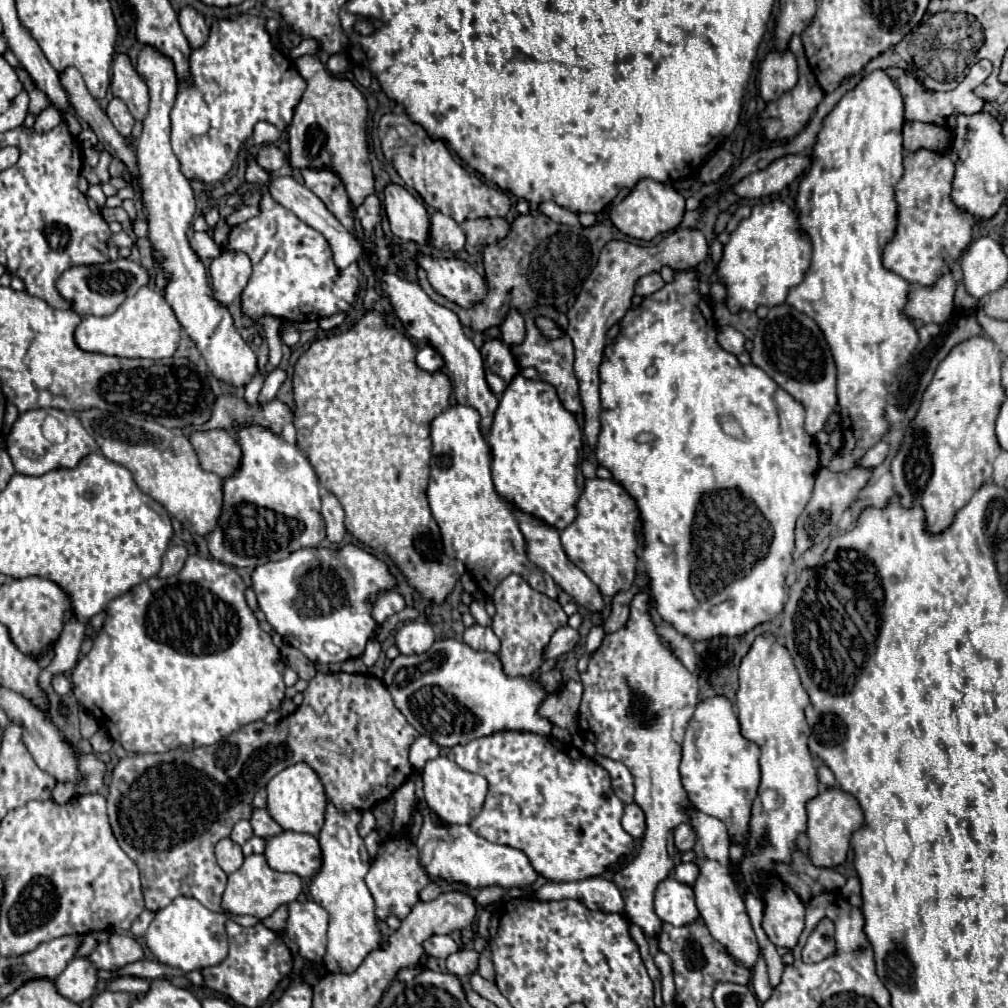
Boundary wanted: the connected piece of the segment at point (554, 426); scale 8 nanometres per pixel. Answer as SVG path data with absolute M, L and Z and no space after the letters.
M515 375L501 395L487 443L493 455L493 485L505 503L559 531L573 523L577 517L575 503L581 495L575 481L579 449L583 445L581 429L575 415L561 405L553 385Z

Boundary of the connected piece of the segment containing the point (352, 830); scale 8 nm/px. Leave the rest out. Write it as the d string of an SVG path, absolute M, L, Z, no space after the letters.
M327 801L325 825L317 835L321 847L321 867L311 877L309 893L315 903L319 903L329 913L327 931L327 953L323 963L327 971L333 973L353 973L365 955L381 945L381 933L375 921L375 903L365 885L365 873L369 871L371 857L365 849L361 835L357 833L357 823L361 819L359 811L339 811L331 801Z

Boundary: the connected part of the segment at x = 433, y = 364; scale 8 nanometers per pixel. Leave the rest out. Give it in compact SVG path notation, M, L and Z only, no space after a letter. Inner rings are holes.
M423 347L417 353L417 365L429 373L435 373L443 367L443 357L433 347Z

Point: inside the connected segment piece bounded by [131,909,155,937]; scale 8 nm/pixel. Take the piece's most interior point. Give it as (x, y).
(142, 922)

